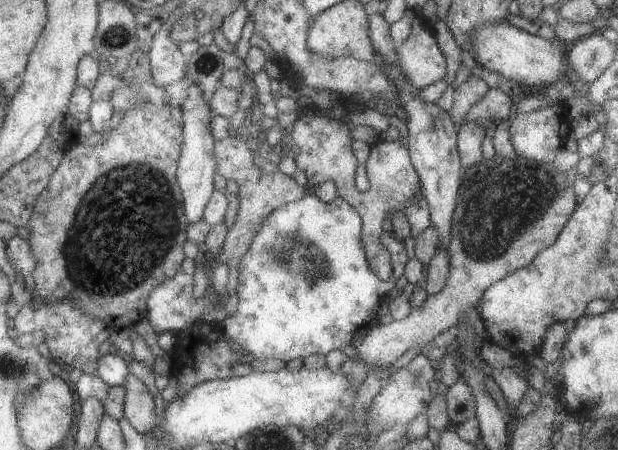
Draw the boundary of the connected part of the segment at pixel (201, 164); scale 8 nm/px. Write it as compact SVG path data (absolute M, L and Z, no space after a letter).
M198 85L188 87L186 97L180 105L180 113L182 113L182 145L180 145L180 153L178 153L176 183L178 183L178 189L182 193L182 207L184 207L186 221L188 221L188 225L192 225L192 223L202 219L204 207L206 207L210 195L214 193L212 177L216 173L216 159L214 159L216 139L212 137L212 131L210 131L210 119L214 115L212 115L208 101L204 99Z

